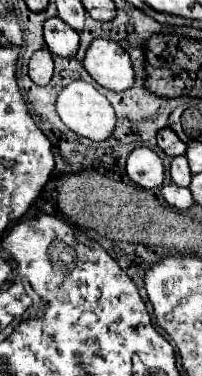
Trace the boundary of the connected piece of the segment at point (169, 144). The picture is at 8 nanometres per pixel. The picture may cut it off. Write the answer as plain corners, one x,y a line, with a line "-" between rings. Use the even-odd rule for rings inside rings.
162,128
158,132
158,146
168,154
168,156
182,156
186,152
186,144
174,134
170,128

